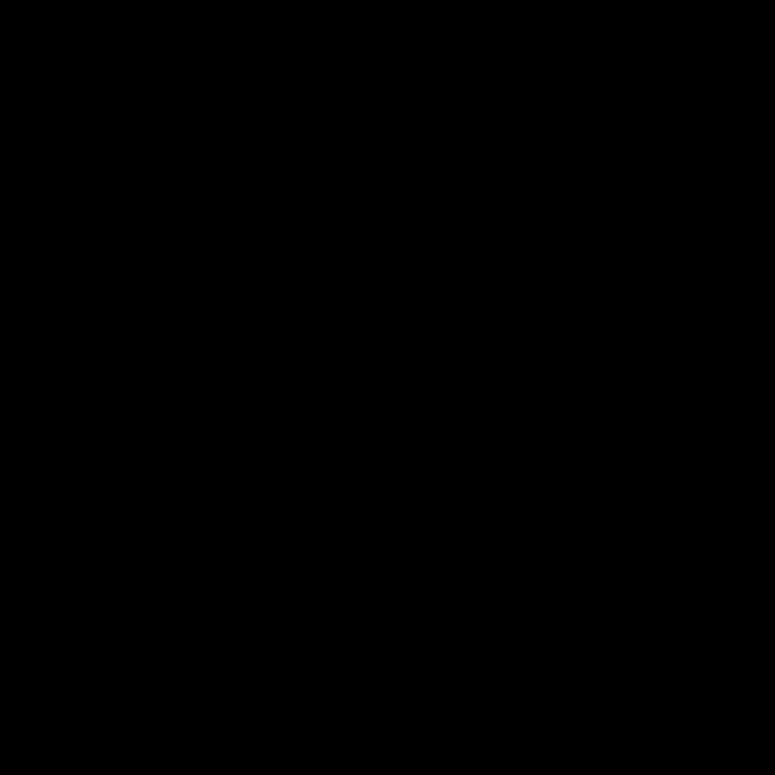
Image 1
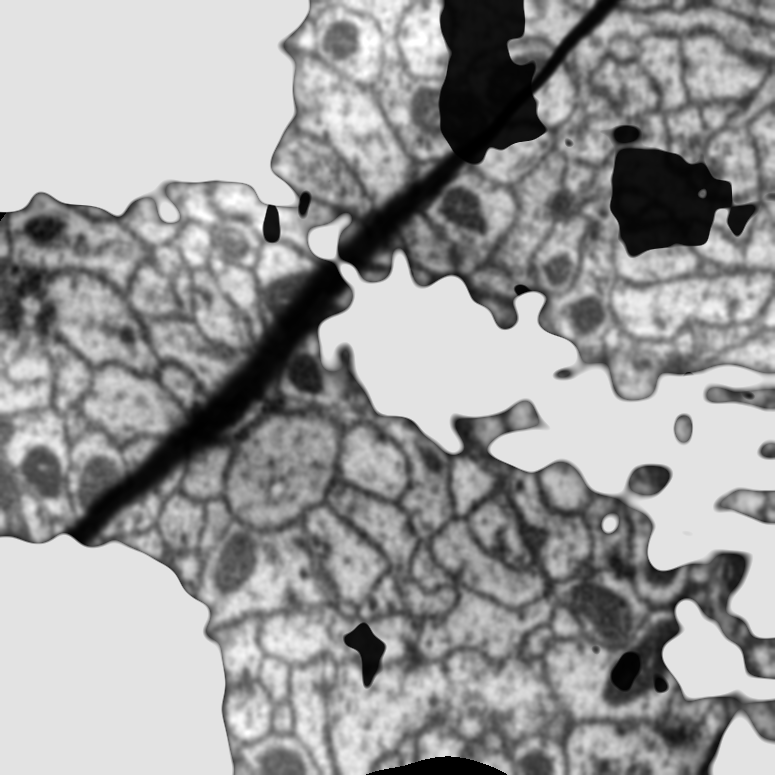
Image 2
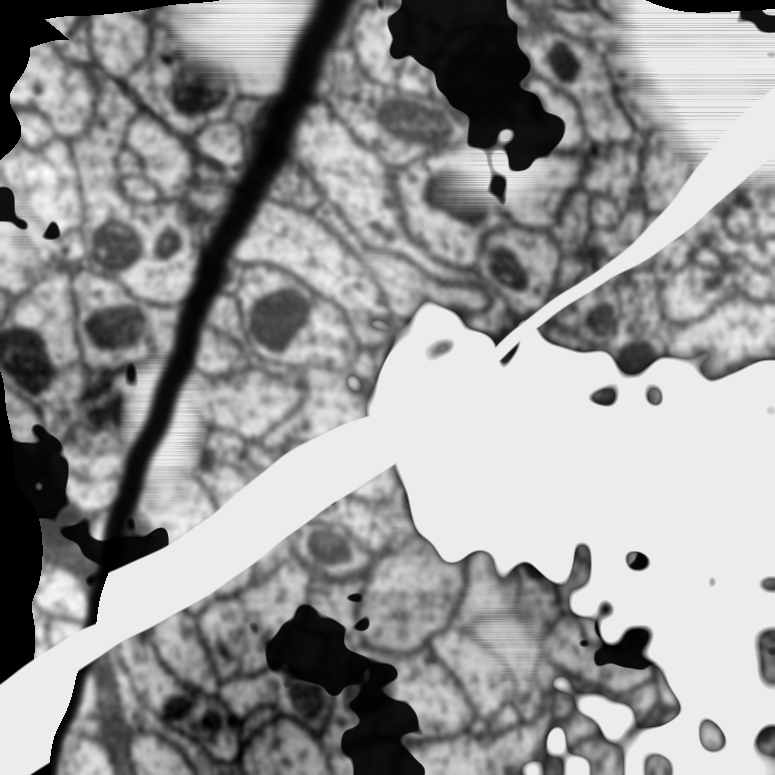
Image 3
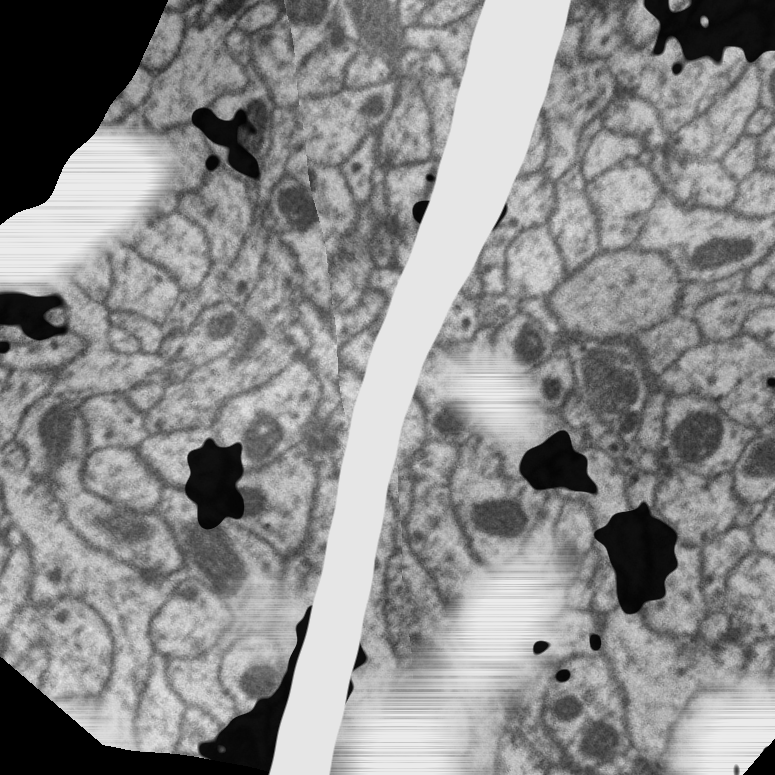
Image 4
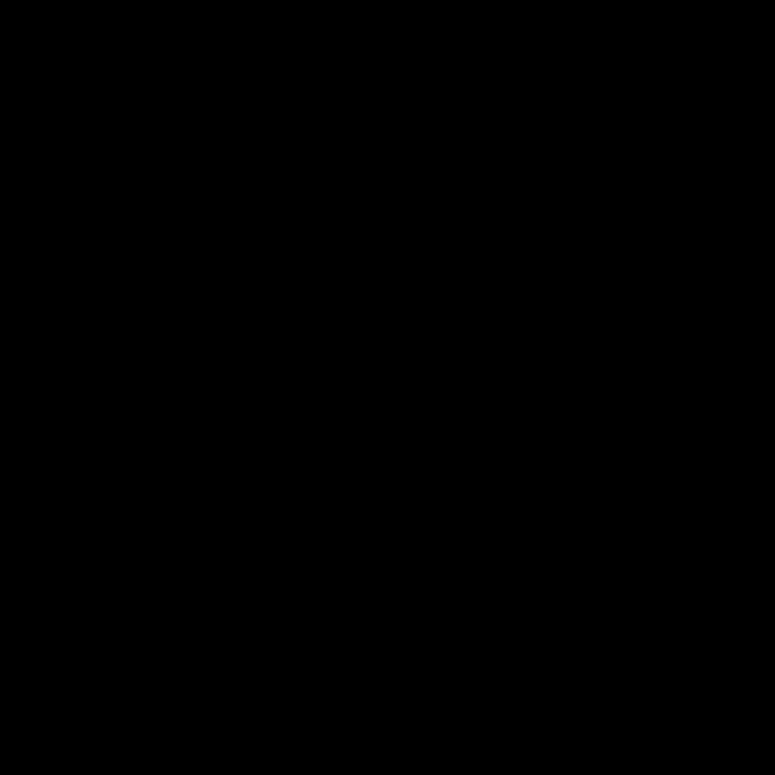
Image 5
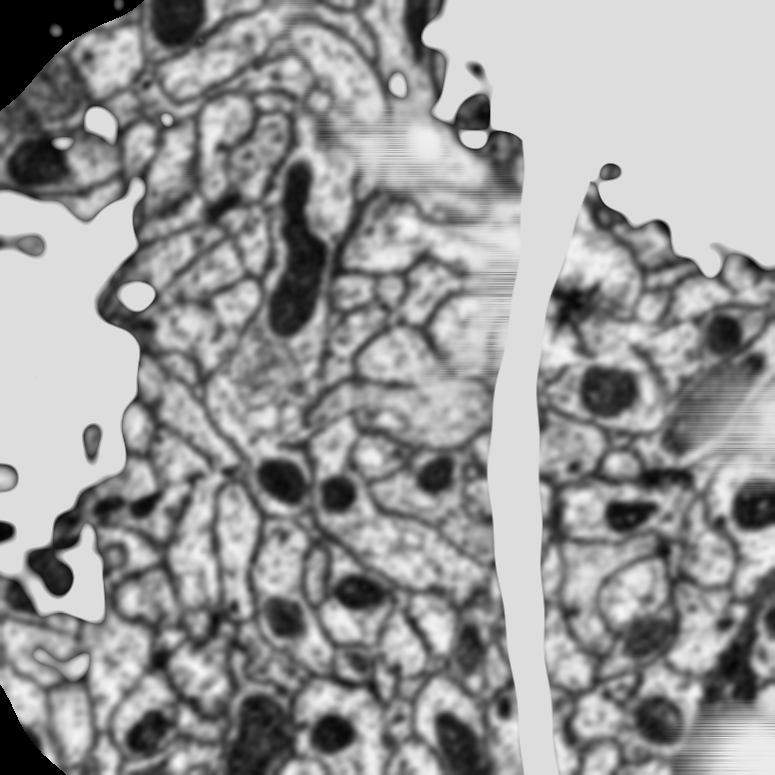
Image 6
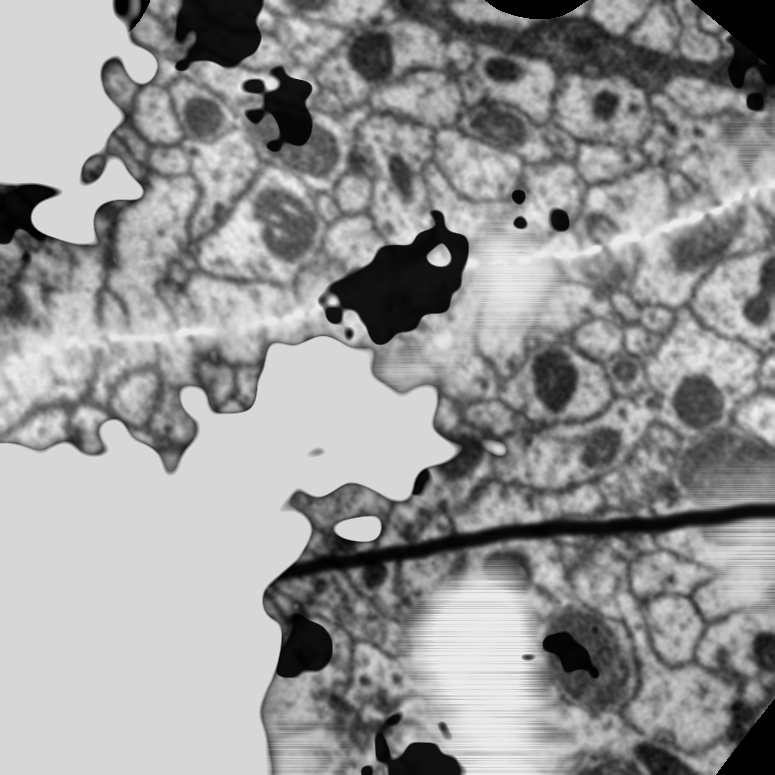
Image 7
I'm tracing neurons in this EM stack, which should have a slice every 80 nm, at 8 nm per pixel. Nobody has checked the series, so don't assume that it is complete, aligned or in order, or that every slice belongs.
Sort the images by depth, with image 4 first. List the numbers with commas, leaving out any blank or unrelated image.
4, 2, 3, 7, 6

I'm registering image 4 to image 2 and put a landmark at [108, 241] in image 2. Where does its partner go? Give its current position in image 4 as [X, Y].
[610, 639]

